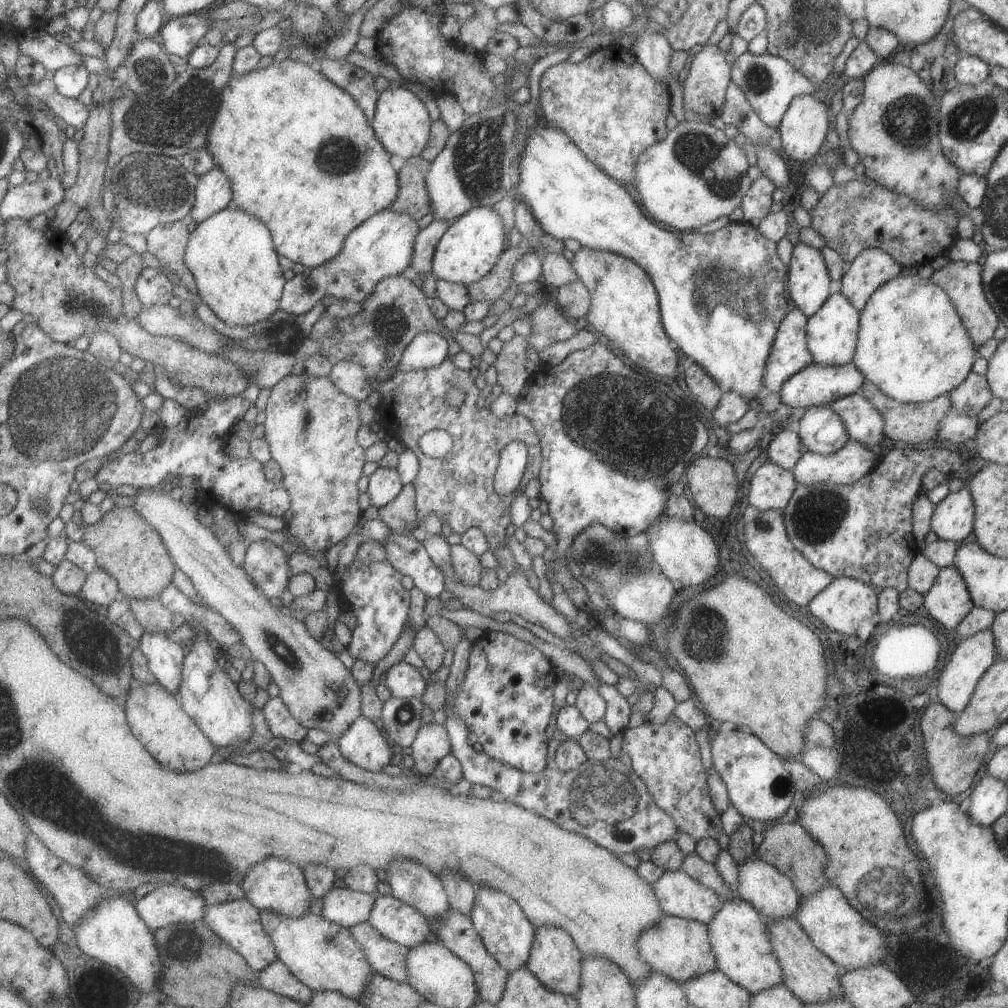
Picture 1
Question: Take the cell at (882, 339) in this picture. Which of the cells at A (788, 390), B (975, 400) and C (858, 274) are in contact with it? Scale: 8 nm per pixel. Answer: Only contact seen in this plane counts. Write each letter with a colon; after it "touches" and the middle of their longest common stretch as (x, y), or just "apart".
A: touches (858, 370)
B: touches (958, 383)
C: touches (874, 289)

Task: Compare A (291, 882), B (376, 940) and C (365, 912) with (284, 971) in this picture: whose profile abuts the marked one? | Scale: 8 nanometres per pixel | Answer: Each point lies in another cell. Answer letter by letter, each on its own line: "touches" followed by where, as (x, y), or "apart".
A: apart
B: apart
C: apart

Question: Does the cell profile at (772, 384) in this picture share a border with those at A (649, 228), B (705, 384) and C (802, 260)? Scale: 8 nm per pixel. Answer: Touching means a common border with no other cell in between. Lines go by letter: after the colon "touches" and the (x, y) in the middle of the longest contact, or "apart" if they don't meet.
A: touches (769, 351)
B: apart
C: touches (800, 311)

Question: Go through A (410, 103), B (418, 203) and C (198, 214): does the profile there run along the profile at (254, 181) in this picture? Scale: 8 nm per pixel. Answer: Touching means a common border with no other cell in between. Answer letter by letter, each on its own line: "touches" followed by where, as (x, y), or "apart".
A: touches (380, 140)
B: touches (399, 189)
C: touches (230, 182)

